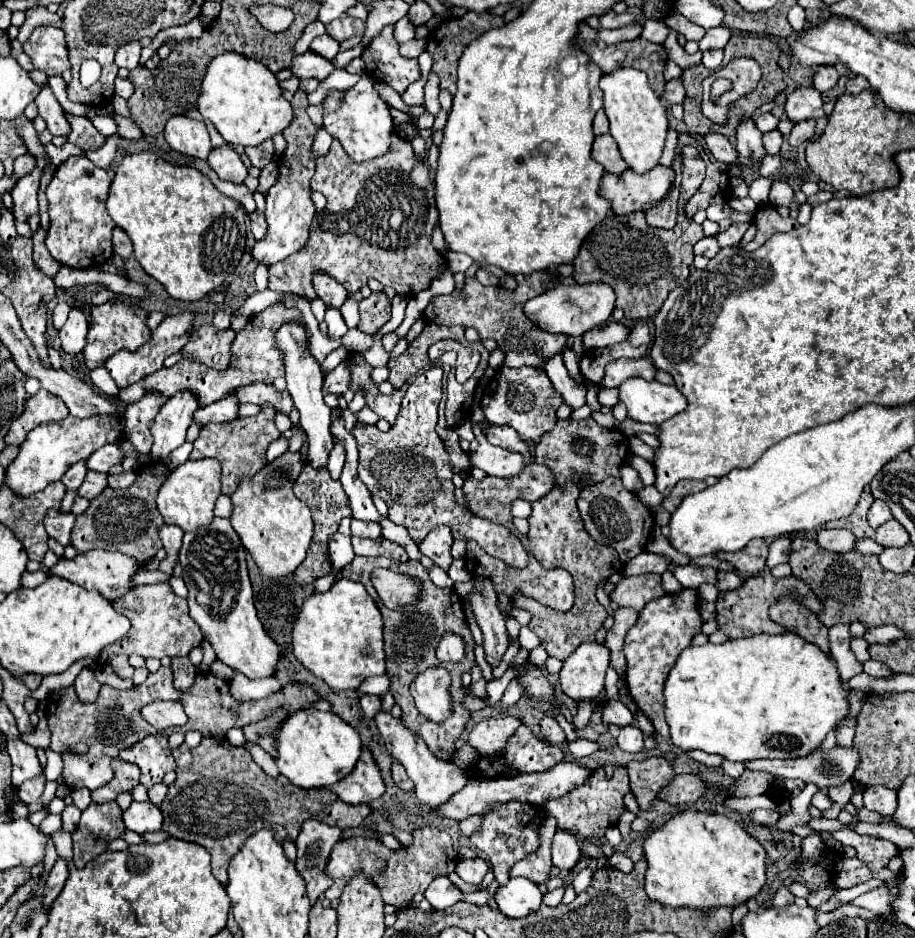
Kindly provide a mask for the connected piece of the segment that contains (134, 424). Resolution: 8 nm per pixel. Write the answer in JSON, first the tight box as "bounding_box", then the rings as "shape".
{"bounding_box":[126,391,166,455],"shape":[[[150,391],[150,395],[144,395],[138,403],[132,403],[126,407],[126,437],[134,445],[136,451],[148,455],[152,447],[152,435],[150,435],[150,423],[154,421],[154,415],[160,411],[162,403],[166,403],[164,395],[158,395],[156,391]]]}

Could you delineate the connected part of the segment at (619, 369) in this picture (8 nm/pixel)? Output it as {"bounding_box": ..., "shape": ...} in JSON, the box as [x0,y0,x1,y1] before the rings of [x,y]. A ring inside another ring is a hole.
{"bounding_box":[602,359,656,387],"shape":[[[618,359],[606,367],[606,375],[602,385],[604,387],[618,387],[630,377],[642,377],[646,381],[656,379],[656,367],[648,359]]]}

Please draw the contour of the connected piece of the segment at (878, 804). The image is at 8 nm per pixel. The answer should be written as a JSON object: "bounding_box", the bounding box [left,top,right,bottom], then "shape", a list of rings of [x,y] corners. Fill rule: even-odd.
{"bounding_box":[864,785,898,815],"shape":[[[874,785],[864,791],[864,805],[870,811],[876,811],[880,815],[894,815],[894,811],[898,807],[898,795],[894,789]]]}

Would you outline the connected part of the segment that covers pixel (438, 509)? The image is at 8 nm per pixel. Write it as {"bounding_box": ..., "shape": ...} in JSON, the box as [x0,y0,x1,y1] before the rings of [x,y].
{"bounding_box":[352,365,528,569],"shape":[[[434,365],[412,381],[404,395],[404,407],[390,431],[384,433],[376,425],[364,423],[358,423],[352,429],[360,451],[358,477],[374,497],[386,501],[390,521],[406,527],[416,543],[422,543],[434,527],[444,523],[452,529],[454,539],[474,539],[488,555],[500,557],[508,565],[522,569],[528,565],[528,553],[518,535],[500,523],[474,517],[454,499],[454,471],[448,451],[434,431],[434,423],[438,421],[438,403],[442,399],[442,375],[442,369]]]}

